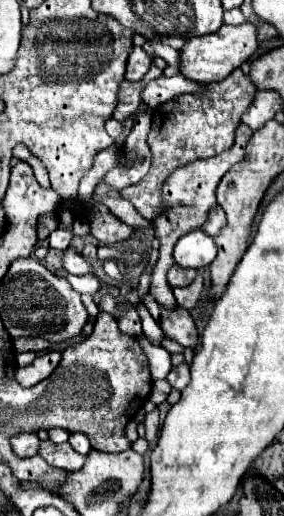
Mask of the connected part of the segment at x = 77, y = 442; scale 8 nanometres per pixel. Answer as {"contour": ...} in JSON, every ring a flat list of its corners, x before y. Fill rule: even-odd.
{"contour":[[75,432,75,434,69,436,69,444,71,444,79,454,87,454,87,452,91,450,89,438,87,438,85,434,79,434,79,432]]}

